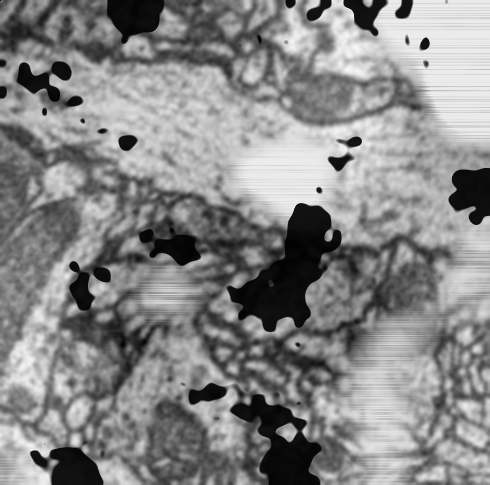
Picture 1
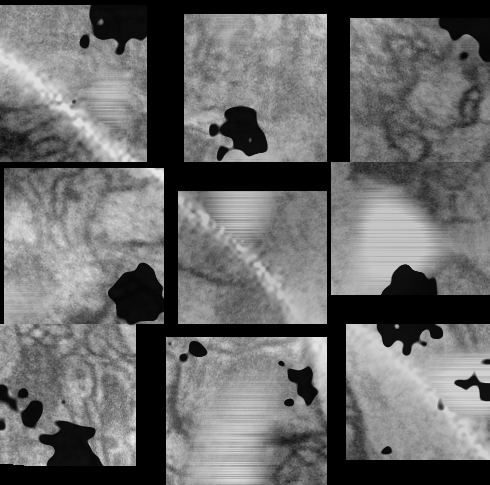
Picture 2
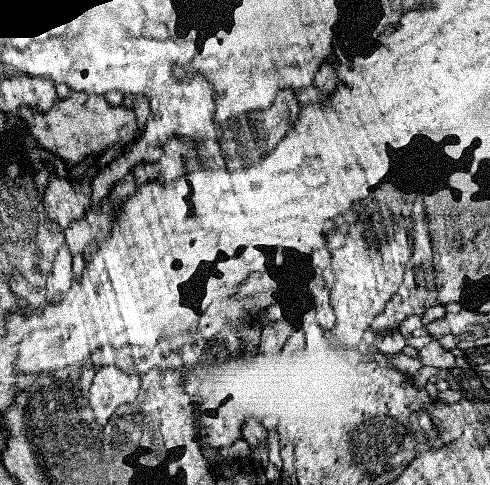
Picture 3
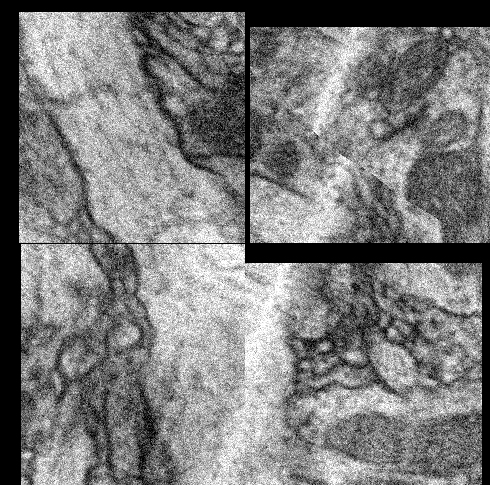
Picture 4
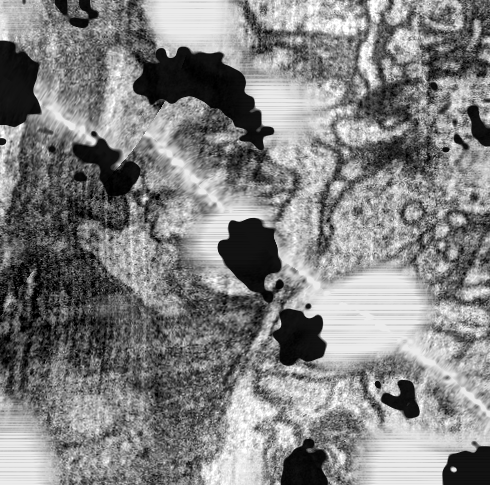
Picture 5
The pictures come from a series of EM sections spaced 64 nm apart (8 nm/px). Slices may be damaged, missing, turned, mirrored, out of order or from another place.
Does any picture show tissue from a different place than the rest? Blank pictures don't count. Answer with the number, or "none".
5

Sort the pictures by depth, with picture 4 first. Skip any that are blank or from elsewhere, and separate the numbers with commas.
4, 1, 3, 2

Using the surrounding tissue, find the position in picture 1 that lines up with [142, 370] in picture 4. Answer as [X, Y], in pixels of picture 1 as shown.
[218, 71]

